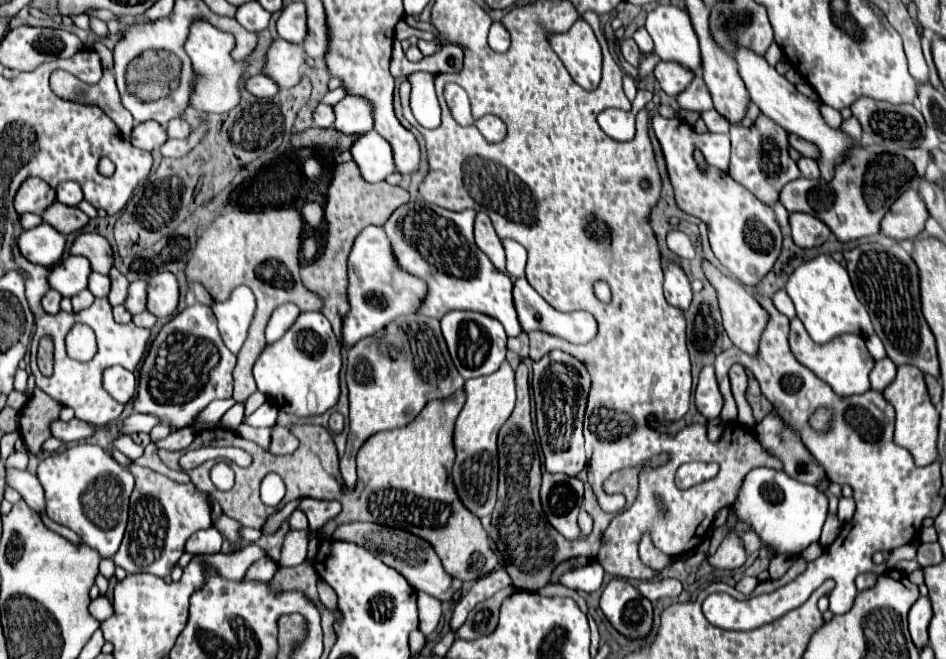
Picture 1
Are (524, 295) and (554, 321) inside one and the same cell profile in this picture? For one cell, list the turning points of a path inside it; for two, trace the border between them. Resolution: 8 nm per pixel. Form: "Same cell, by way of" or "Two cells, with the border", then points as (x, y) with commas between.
Same cell, by way of (540, 306)

